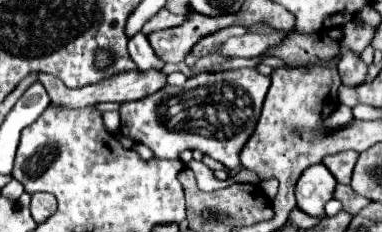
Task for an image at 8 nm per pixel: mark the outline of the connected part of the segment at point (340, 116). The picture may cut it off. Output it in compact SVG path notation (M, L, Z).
M340 104L336 107L332 115L324 122L323 129L331 130L338 126L343 126L353 118L350 107Z

